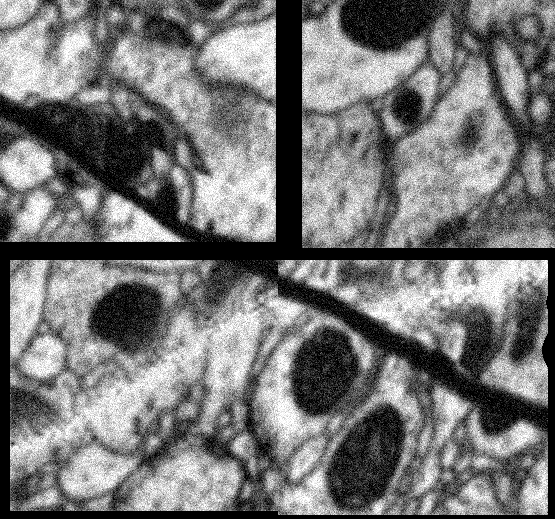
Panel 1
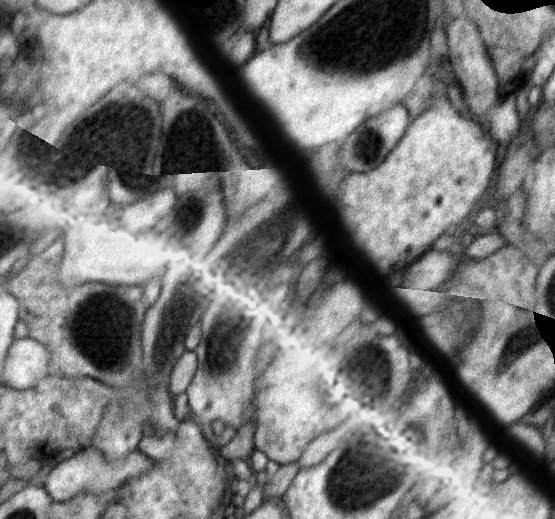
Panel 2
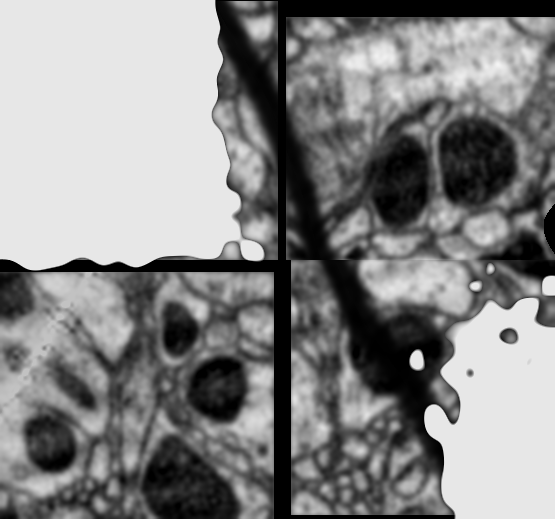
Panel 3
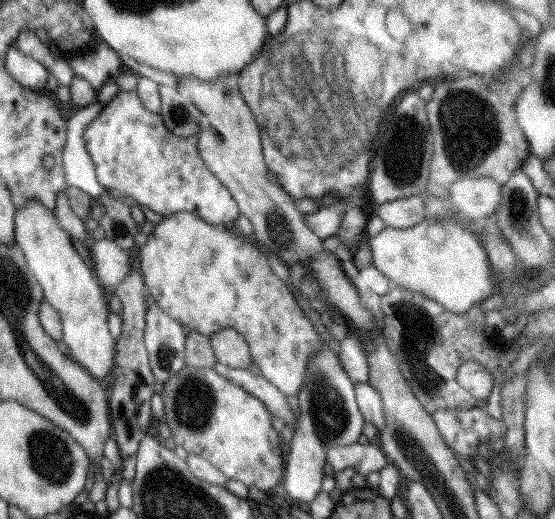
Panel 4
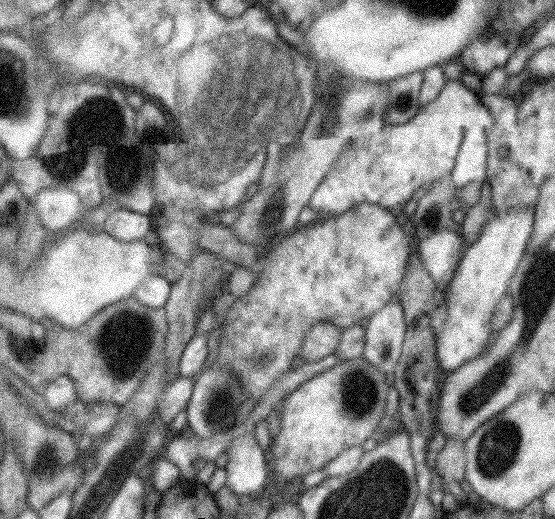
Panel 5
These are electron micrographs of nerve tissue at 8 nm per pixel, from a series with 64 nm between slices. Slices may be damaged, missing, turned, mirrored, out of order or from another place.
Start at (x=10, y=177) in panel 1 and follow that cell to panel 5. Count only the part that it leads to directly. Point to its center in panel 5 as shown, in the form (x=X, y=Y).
(x=58, y=209)

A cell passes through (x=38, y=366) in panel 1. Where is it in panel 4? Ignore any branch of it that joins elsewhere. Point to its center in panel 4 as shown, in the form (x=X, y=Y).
(x=473, y=380)

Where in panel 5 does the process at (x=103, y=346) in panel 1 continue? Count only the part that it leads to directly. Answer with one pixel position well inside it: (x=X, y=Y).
(x=108, y=359)

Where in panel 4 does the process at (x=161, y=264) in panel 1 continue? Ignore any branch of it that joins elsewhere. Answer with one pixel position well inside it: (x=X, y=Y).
(x=443, y=260)

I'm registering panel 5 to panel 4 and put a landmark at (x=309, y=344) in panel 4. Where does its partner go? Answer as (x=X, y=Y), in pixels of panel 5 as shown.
(x=240, y=336)

